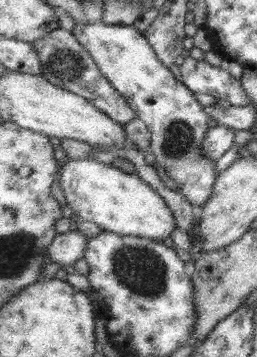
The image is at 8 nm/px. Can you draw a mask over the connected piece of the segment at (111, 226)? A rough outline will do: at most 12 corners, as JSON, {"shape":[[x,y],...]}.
{"shape":[[87,158],[60,164],[74,218],[161,242],[164,199],[136,174]]}

